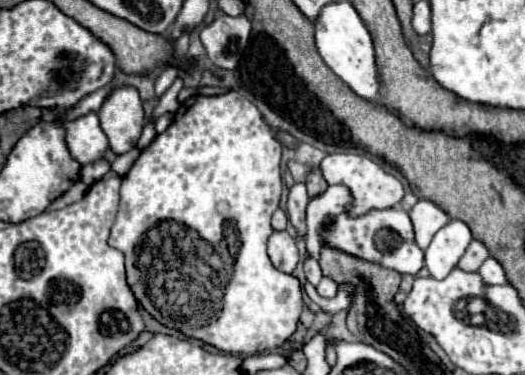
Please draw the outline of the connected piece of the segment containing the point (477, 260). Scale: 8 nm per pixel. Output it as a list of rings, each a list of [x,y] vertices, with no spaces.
[[[473,241],[473,243],[467,247],[467,251],[465,251],[465,255],[461,257],[461,261],[457,263],[457,267],[461,267],[463,271],[479,271],[479,267],[483,265],[483,261],[489,259],[489,257],[491,257],[489,249],[487,249],[481,241]]]

